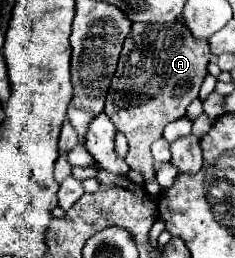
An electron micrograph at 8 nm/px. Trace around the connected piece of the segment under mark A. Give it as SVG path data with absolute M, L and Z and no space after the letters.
M133 22L131 32L123 42L119 64L107 92L105 114L111 118L117 130L121 130L129 142L125 162L129 168L139 170L143 178L155 178L151 144L161 138L163 128L183 118L187 106L199 96L199 88L207 74L207 62L211 60L207 40L191 36L185 24L149 24Z

